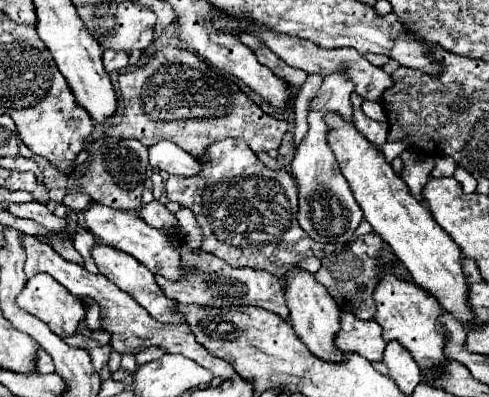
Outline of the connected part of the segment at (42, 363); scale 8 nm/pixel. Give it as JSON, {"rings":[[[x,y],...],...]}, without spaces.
{"rings":[[[39,350],[39,354],[37,354],[37,370],[41,372],[41,374],[47,374],[47,372],[55,372],[55,366],[53,366],[53,362],[51,362],[51,358],[49,358],[49,354],[47,352],[43,352],[43,350]]]}

